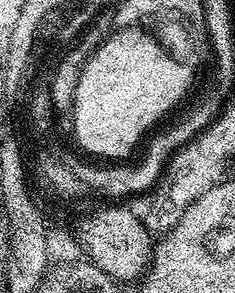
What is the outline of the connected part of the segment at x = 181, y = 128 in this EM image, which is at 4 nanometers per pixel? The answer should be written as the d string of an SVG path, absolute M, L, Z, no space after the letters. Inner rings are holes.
M197 103L194 108L194 112L190 113L180 124L176 124L160 134L155 133L152 137L149 137L145 143L145 146L147 146L142 159L135 165L128 164L132 162L116 162L103 165L104 168L96 168L94 166L90 168L86 166L74 167L74 173L80 176L78 180L80 180L80 185L84 192L86 194L91 194L92 192L106 198L124 198L144 192L152 186L154 188L161 179L163 170L173 153L183 148L193 137L199 136L212 123L214 115L218 110L218 106L211 103Z

